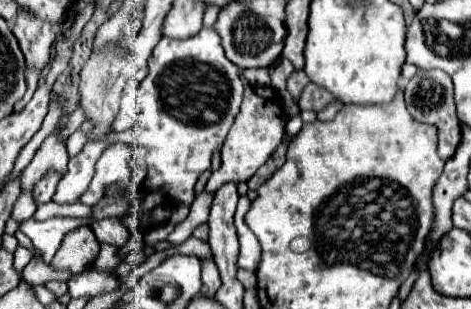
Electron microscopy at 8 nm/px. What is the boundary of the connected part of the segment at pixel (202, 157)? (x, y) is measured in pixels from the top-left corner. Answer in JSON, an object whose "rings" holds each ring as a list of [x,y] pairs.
{"rings":[[[202,28],[198,36],[192,36],[190,40],[170,40],[162,38],[156,48],[152,50],[152,56],[148,60],[148,76],[138,88],[138,104],[140,104],[140,116],[136,124],[126,130],[126,132],[108,132],[106,136],[98,140],[86,142],[86,146],[80,150],[80,154],[72,156],[68,162],[68,172],[58,184],[58,190],[54,194],[54,202],[58,204],[74,204],[78,202],[80,194],[88,188],[92,176],[94,176],[94,164],[100,158],[102,150],[108,148],[108,144],[124,142],[134,148],[134,156],[130,162],[132,176],[138,180],[144,190],[148,192],[162,192],[170,200],[178,200],[182,206],[190,206],[196,192],[194,184],[198,176],[208,170],[208,160],[212,158],[212,152],[222,146],[230,126],[234,124],[236,114],[240,112],[242,104],[242,92],[244,92],[244,82],[240,78],[240,68],[234,66],[226,56],[224,48],[220,44],[220,36],[216,34],[214,28]]]}

